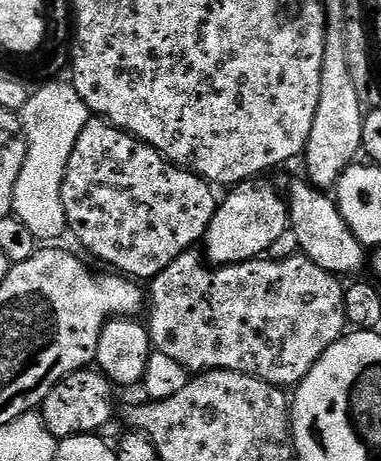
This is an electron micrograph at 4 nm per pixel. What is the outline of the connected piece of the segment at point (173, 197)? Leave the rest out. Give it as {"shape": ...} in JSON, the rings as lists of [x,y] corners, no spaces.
{"shape":[[[93,117],[86,124],[86,128],[82,128],[82,136],[78,136],[78,144],[74,148],[74,152],[70,152],[70,164],[66,164],[66,176],[62,180],[62,208],[66,212],[66,220],[68,221],[67,233],[73,234],[98,261],[105,262],[108,265],[105,267],[133,280],[141,280],[140,278],[151,280],[158,277],[175,258],[193,249],[197,245],[196,241],[199,243],[203,239],[218,205],[218,194],[216,198],[215,192],[217,193],[213,183],[198,177],[191,170],[183,170],[182,167],[175,166],[173,162],[163,158],[150,144],[138,140],[134,135],[118,129],[117,126],[102,118]]]}

